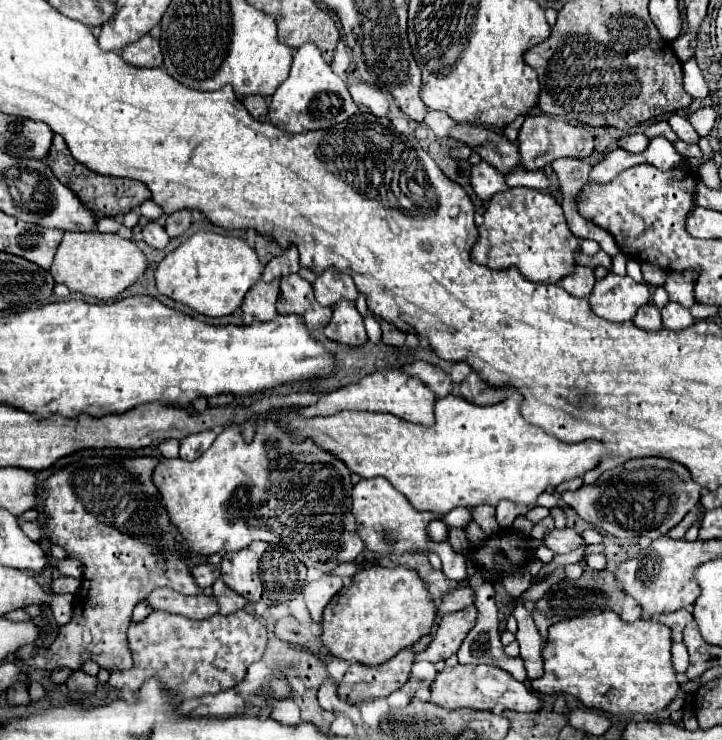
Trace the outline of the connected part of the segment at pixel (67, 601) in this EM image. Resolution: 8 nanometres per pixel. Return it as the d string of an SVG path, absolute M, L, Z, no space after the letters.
M64 594L62 596L62 606L52 606L52 614L54 614L54 618L56 618L60 628L64 624L68 624L70 618L72 618L72 596Z

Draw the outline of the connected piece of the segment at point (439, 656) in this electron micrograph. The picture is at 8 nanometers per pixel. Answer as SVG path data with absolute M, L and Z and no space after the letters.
M468 606L462 612L454 612L450 616L442 616L434 640L430 642L430 646L424 652L420 652L416 656L416 662L420 662L420 660L438 662L438 660L446 660L448 656L456 654L456 650L460 648L462 640L466 638L466 634L474 626L474 622L476 622L474 606Z

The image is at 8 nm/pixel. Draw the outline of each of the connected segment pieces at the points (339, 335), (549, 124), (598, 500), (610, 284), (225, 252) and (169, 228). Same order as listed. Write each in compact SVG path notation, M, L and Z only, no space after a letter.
M340 300L332 306L332 310L334 310L332 320L326 324L326 330L324 330L324 334L330 340L336 340L348 346L358 346L368 340L364 330L364 320L356 310L356 304L352 304L350 300Z
M546 114L538 116L526 116L520 134L518 134L518 146L522 164L526 170L540 170L548 164L552 164L556 158L586 158L594 150L594 136L586 128L578 128L574 124L554 120Z
M636 458L614 470L602 472L594 486L564 492L560 498L600 532L626 540L640 536L656 540L674 528L686 512L696 508L702 496L700 492L702 488L694 484L690 472L682 464L666 458Z
M606 274L604 280L596 282L590 294L590 306L594 314L610 322L632 320L636 310L650 302L648 284L636 282L630 276Z
M196 232L172 250L156 268L156 286L162 294L178 300L206 316L232 314L252 284L260 280L264 264L256 250L242 238L214 232Z
M178 210L174 214L170 214L166 218L166 224L164 224L164 230L170 238L176 238L180 234L184 234L192 224L192 218L190 218L190 210Z

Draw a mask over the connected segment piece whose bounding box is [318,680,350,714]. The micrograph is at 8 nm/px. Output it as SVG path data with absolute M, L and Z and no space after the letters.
M328 680L328 682L324 682L324 684L320 686L320 690L318 690L318 702L324 704L326 710L336 712L336 714L338 714L338 712L346 712L346 710L350 708L344 700L338 698L336 682L334 682L334 680Z

